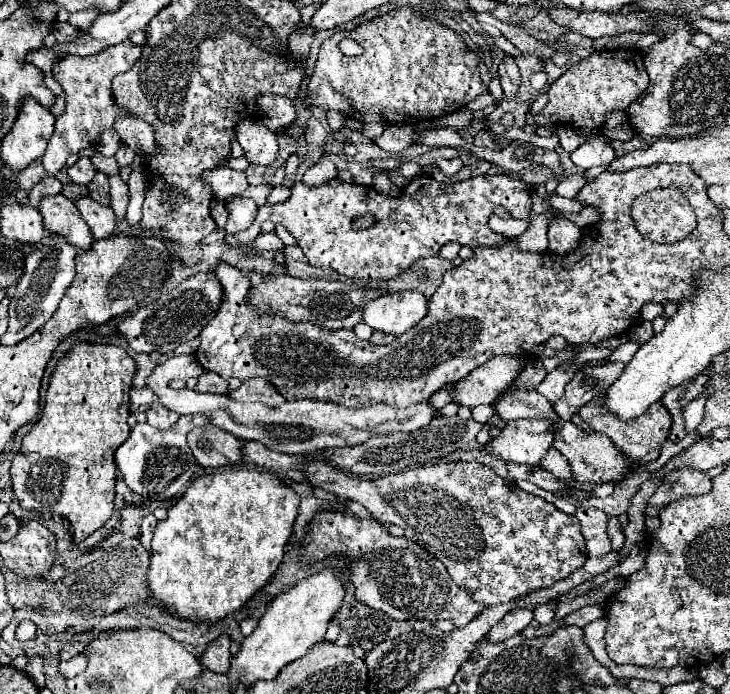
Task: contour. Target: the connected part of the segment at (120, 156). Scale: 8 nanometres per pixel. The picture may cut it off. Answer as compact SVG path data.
M120 145L120 149L118 149L118 153L116 153L116 159L118 159L118 165L120 167L126 167L126 165L130 165L132 161L134 161L134 157L136 157L136 153L128 147L128 145Z

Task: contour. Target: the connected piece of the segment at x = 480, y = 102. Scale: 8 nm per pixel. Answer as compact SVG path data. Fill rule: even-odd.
M490 93L476 97L472 103L468 103L468 107L466 107L466 109L468 109L468 111L472 111L472 113L476 113L476 111L480 111L480 109L488 107L488 105L496 105L496 101L494 101L494 97L492 97Z

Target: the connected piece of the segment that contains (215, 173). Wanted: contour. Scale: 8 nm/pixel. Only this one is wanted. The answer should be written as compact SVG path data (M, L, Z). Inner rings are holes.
M216 167L212 171L204 171L202 179L210 185L212 195L216 199L222 199L222 201L228 197L240 195L248 187L244 173L228 169L228 167Z

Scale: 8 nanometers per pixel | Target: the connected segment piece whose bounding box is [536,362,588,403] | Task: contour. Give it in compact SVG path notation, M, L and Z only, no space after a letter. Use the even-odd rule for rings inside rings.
M579 362L566 371L555 369L547 374L536 390L544 395L551 403L555 403L564 395L565 386L570 382L574 373L588 367L585 362Z

